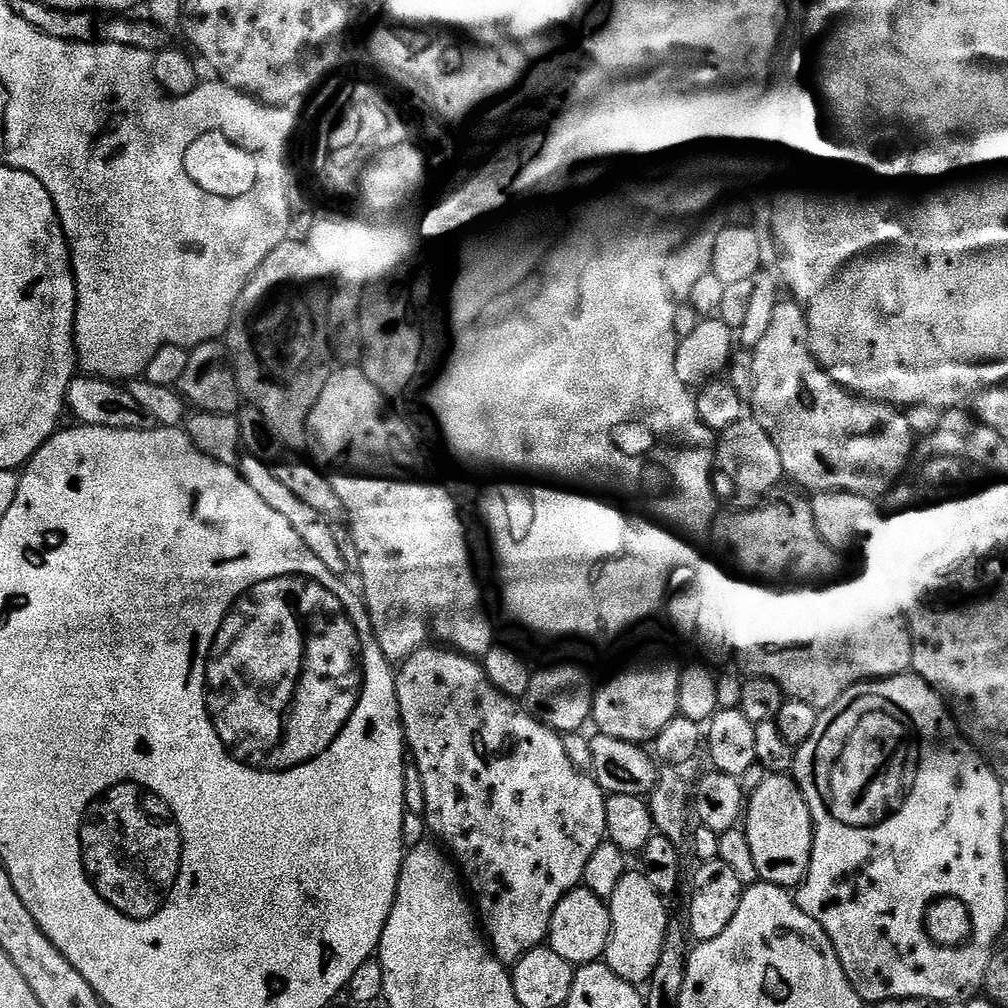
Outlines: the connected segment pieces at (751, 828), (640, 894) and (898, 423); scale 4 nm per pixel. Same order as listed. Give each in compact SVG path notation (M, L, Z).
M768 774L747 797L742 831L754 860L754 870L763 883L785 890L799 889L808 875L812 857L812 819L800 787L788 774Z
M625 874L614 886L614 894L606 901L608 910L608 945L604 948L603 963L608 971L619 980L626 981L633 986L644 986L652 979L652 974L659 962L663 950L666 930L670 923L670 916L664 910L665 901L650 887L643 874Z
M791 298L781 299L774 306L770 326L762 342L752 352L754 386L750 397L751 415L770 434L770 442L782 458L784 475L790 481L809 488L809 493L849 492L859 496L880 498L900 479L912 459L914 437L899 407L866 400L838 386L830 374L813 358L804 339L808 323L804 310Z

